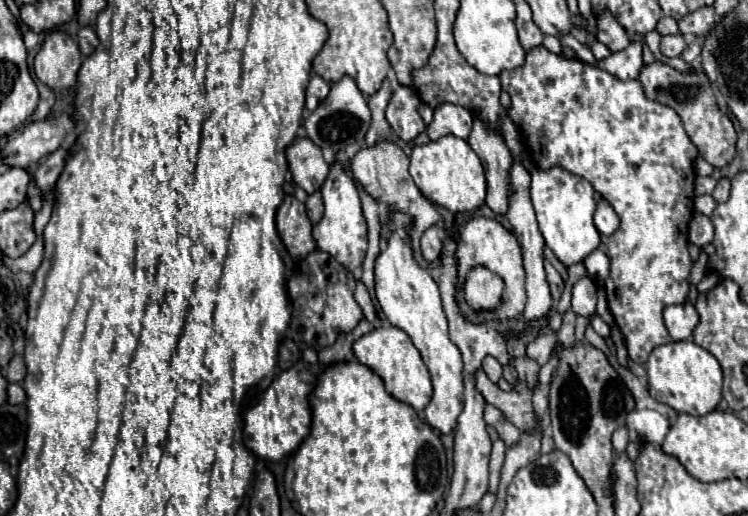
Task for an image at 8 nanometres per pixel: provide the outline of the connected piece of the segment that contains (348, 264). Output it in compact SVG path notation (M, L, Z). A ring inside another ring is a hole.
M332 162L328 180L320 192L324 198L324 216L314 226L314 232L312 232L314 240L322 252L328 252L330 256L334 256L346 270L356 272L362 266L362 260L364 260L366 248L368 248L368 228L366 228L364 214L362 214L362 204L360 204L360 194L358 194L356 182L344 170L344 166L340 162Z

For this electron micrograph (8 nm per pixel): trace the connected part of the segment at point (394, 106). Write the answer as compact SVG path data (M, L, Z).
M400 86L398 90L394 90L386 108L386 118L394 134L404 142L412 142L420 132L426 130L426 124L418 114L418 104L420 100L416 92L412 88Z

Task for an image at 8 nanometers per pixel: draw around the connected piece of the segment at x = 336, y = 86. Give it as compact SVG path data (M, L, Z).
M342 76L342 80L334 82L330 86L330 94L326 96L326 100L304 120L304 128L308 138L320 146L322 150L334 150L340 152L344 148L348 148L350 144L360 144L370 128L370 108L366 104L366 98L362 96L362 92L358 90L356 82L350 76Z

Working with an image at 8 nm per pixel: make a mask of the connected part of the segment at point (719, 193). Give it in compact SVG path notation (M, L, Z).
M720 178L714 192L712 192L712 198L716 202L726 202L730 198L730 180L728 178Z

